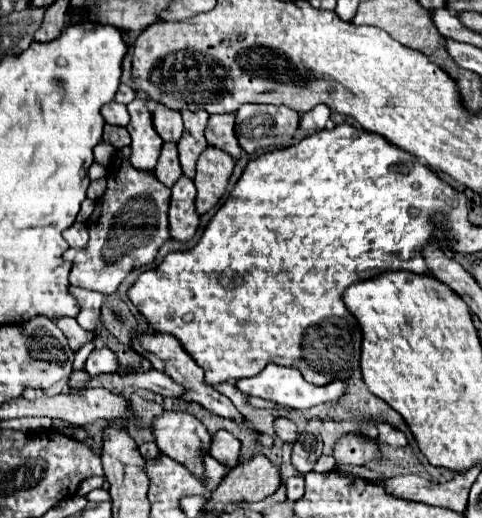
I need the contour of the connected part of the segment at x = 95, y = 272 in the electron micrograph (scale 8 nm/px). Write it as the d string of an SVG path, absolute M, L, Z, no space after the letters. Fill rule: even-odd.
M129 147L121 149L107 173L107 191L95 203L93 217L87 221L89 243L83 249L63 253L73 263L69 281L75 287L111 295L119 283L135 269L153 263L159 247L169 239L169 197L171 189L157 181L155 173L141 173L129 165Z

